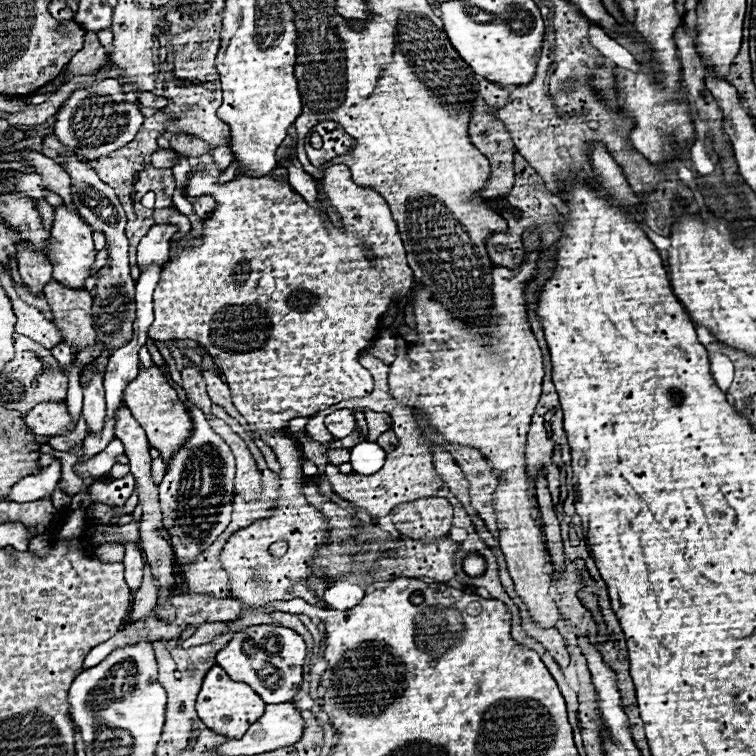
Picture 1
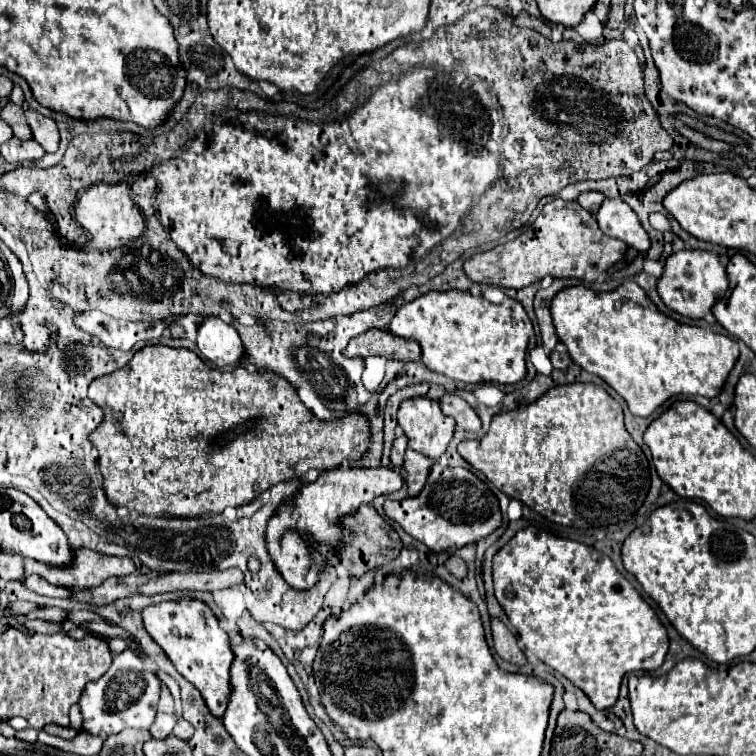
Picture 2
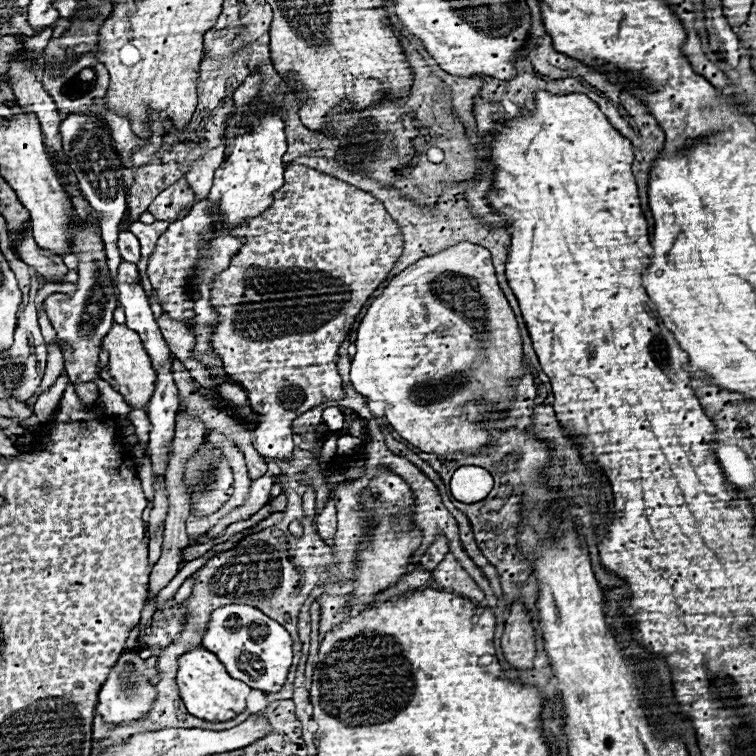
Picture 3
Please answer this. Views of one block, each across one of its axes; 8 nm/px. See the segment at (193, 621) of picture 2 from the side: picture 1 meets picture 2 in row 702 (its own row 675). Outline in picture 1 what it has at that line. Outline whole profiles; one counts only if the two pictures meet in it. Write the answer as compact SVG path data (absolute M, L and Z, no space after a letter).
M212 666L210 672L204 678L202 690L198 694L196 700L196 710L200 720L216 734L222 734L226 738L234 738L240 740L244 736L244 732L248 730L248 726L252 722L256 722L262 714L264 714L264 702L262 698L244 682L232 682L228 678L228 674L220 668L220 666Z

